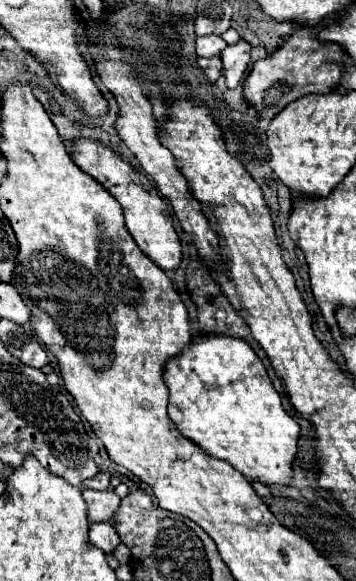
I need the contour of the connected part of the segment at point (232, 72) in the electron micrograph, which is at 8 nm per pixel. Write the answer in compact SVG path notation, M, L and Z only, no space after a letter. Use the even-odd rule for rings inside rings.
M241 39L237 41L237 45L231 45L221 53L223 75L229 89L235 89L243 81L243 75L249 67L249 51L251 51L251 45Z

